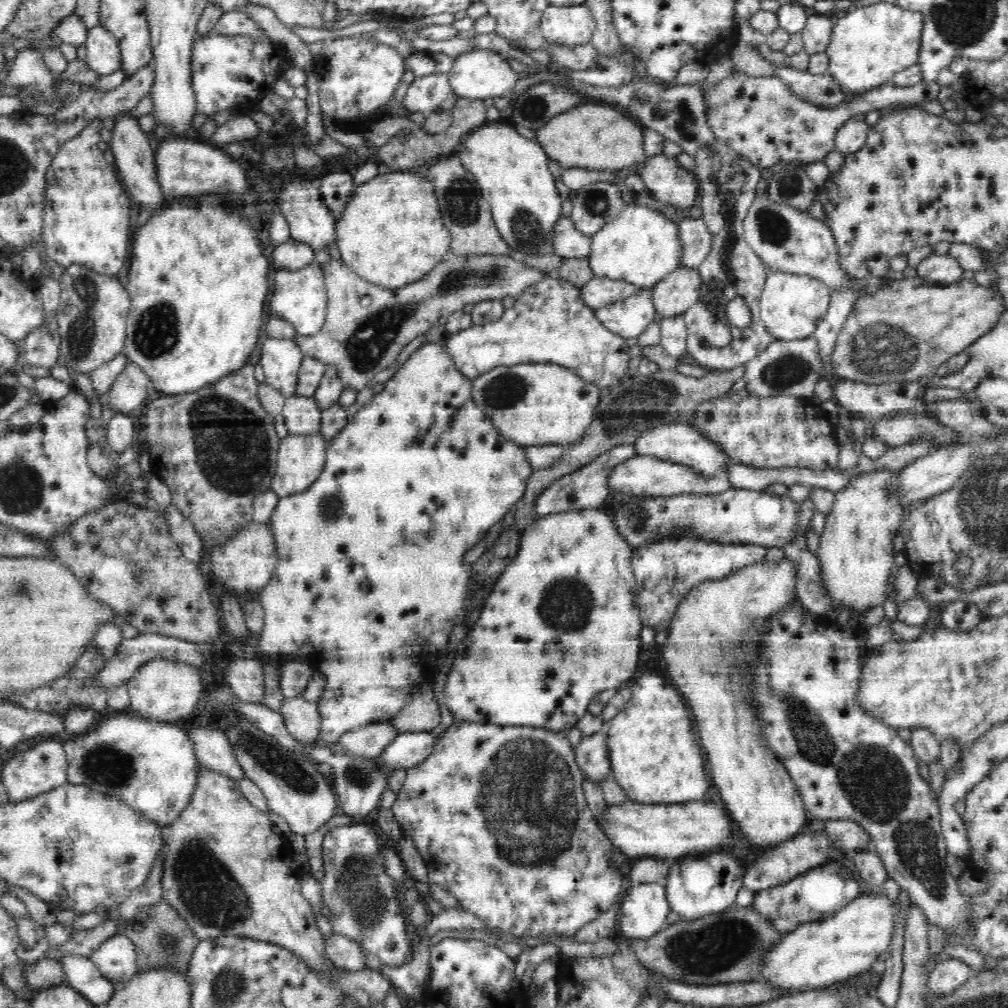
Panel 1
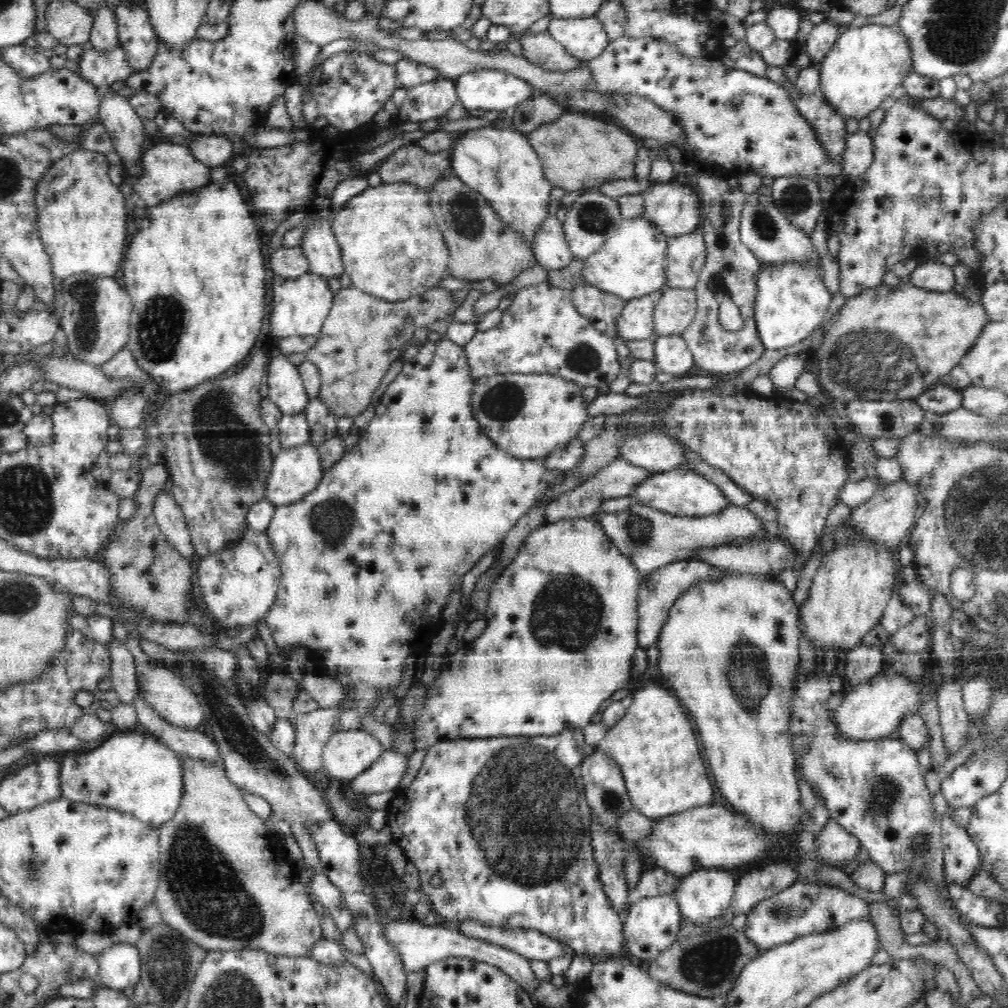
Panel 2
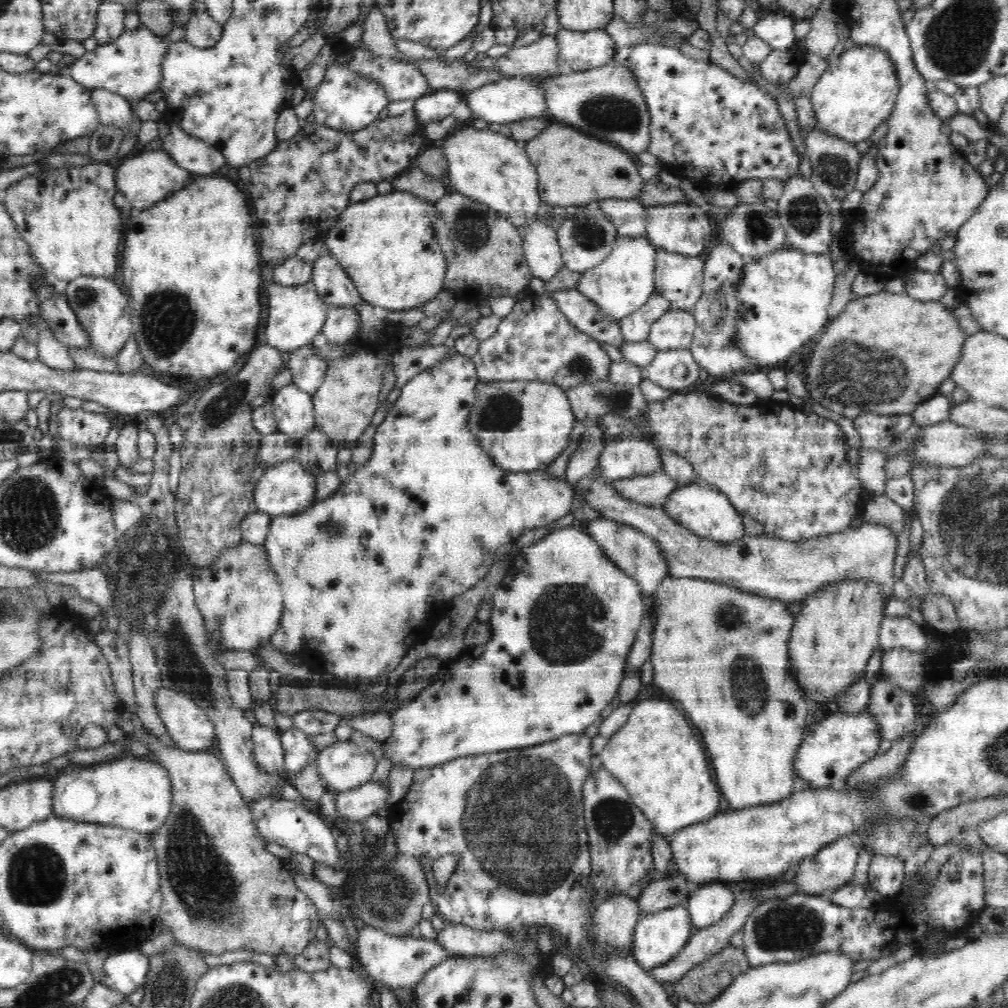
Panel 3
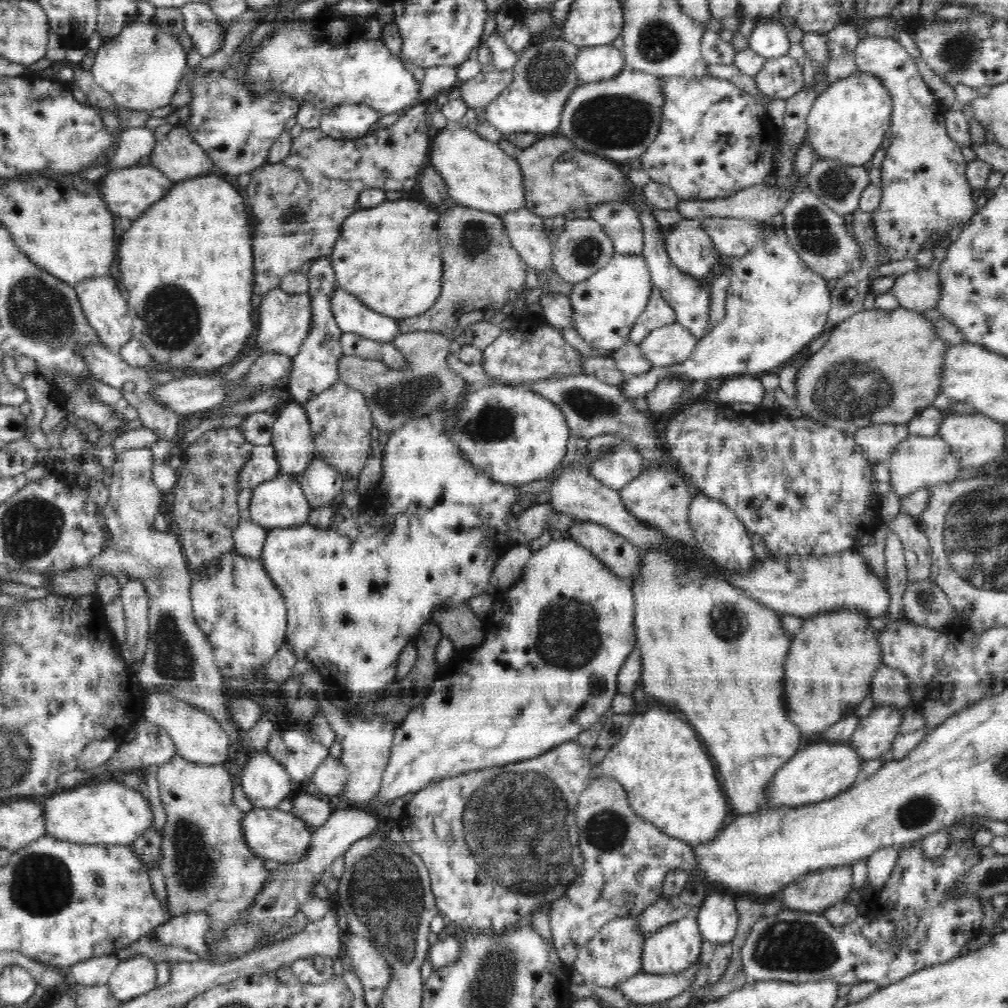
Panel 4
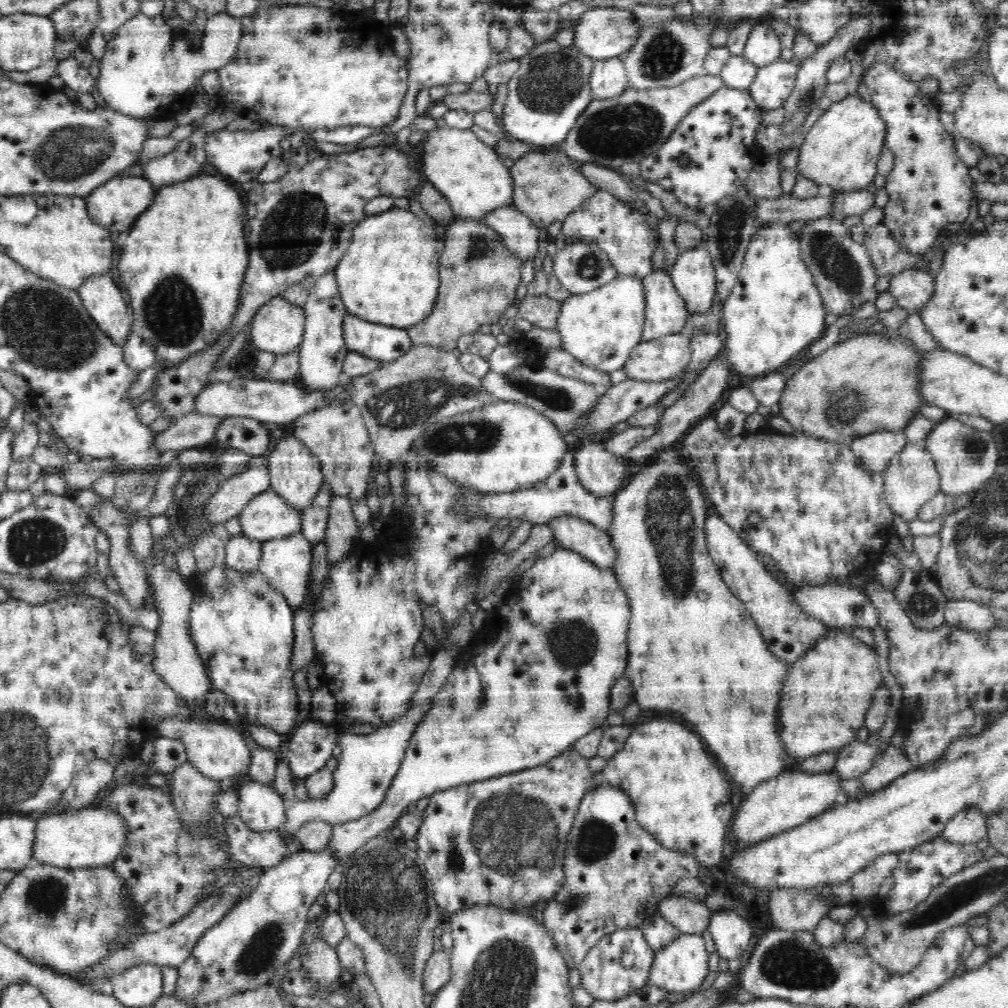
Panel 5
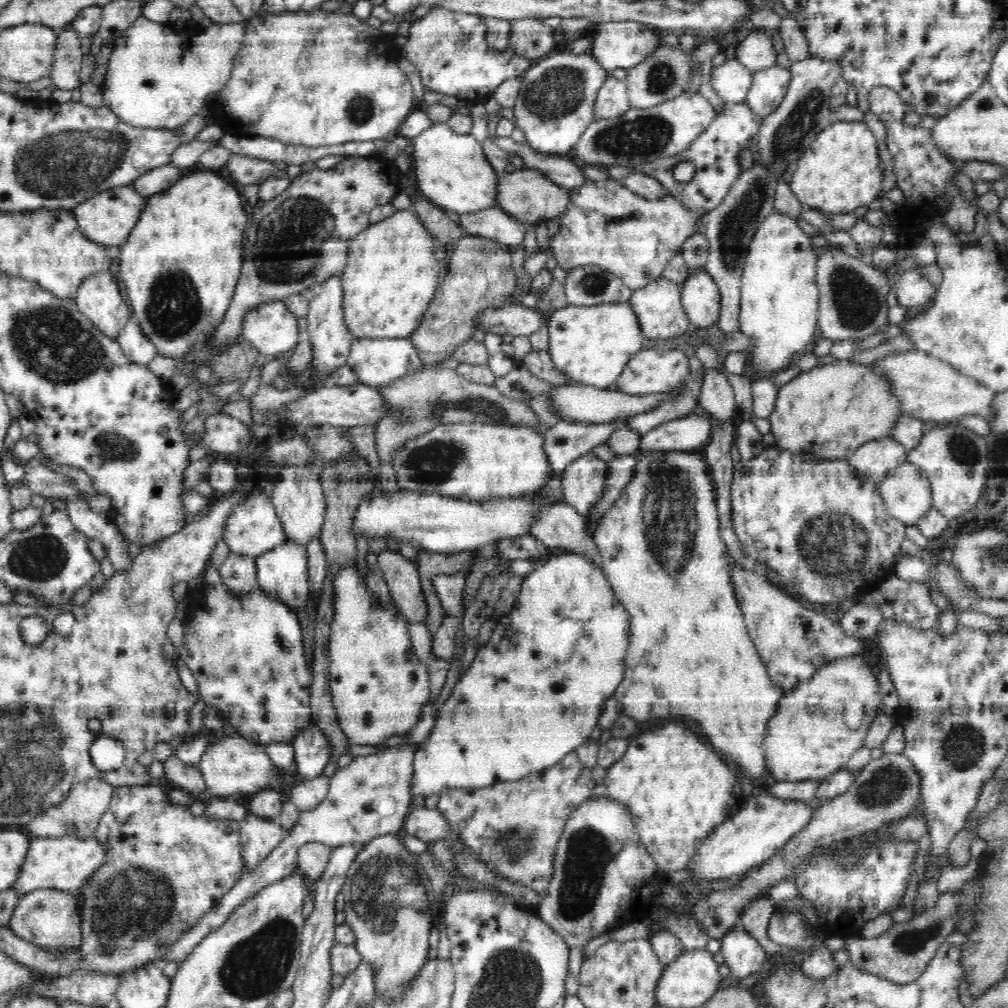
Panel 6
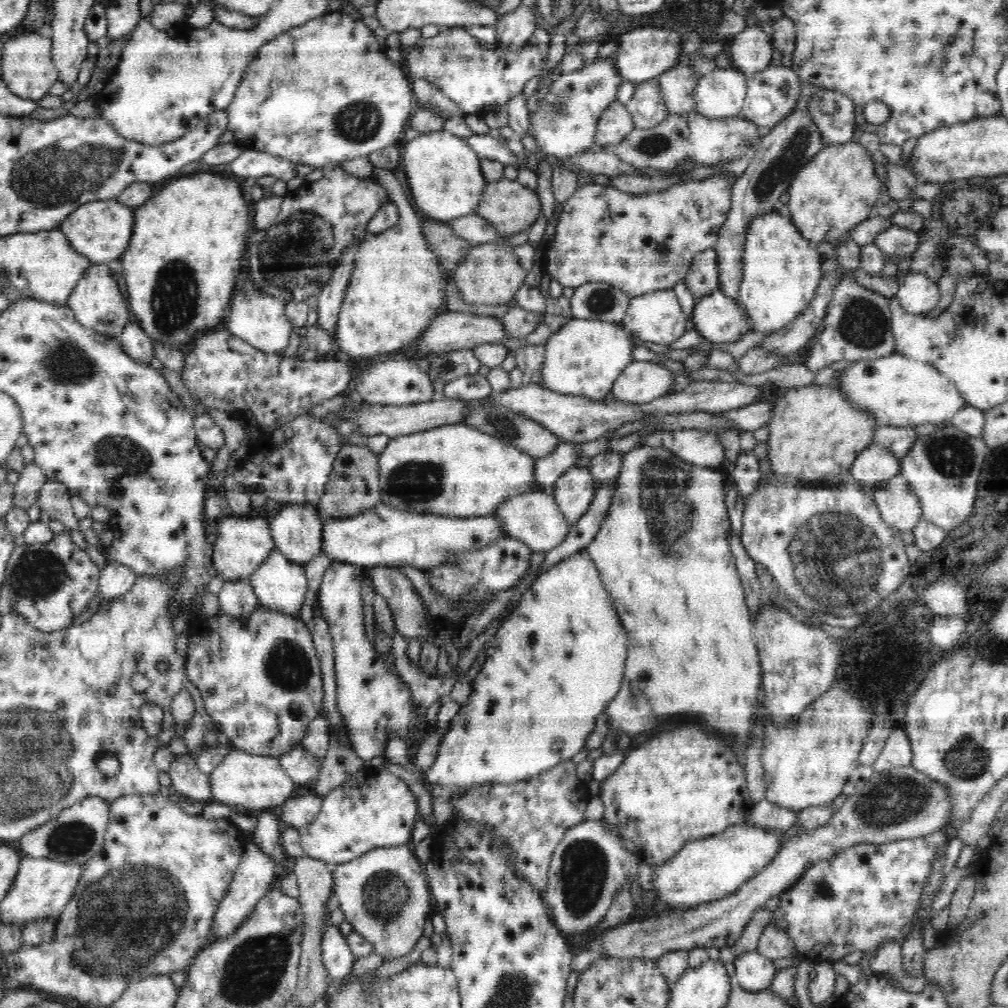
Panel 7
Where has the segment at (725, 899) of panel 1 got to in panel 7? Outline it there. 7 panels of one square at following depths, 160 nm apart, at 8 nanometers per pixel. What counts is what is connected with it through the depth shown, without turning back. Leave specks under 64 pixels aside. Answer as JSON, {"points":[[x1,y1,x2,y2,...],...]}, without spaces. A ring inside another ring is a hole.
{"points":[[756,950,736,957,730,965,730,970,735,985,756,992,770,990,777,969,770,959,760,955]]}

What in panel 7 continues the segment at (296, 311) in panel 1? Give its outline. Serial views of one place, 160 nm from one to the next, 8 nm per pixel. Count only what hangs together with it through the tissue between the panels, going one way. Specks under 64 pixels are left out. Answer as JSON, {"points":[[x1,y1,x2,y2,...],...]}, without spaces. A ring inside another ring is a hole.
{"points":[[244,276,239,280,225,314,228,319,227,330,264,353,275,354,286,351,294,327,286,317,285,306,286,304,279,298,264,294,261,289,255,288,251,279]]}

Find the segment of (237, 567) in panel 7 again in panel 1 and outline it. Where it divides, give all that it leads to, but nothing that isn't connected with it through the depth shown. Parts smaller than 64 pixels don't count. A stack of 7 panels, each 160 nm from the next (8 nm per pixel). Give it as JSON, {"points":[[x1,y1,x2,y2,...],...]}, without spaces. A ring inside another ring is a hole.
{"points":[[320,431,310,436,293,436,289,434,281,440,277,455,276,474,271,482,271,490,278,498,304,492,319,476,325,465,325,455,329,442]]}

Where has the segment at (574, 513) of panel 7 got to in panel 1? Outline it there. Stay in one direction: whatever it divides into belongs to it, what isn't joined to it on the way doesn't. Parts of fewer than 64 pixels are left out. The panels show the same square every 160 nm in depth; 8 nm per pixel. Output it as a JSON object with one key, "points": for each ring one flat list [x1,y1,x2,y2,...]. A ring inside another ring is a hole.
{"points":[[690,422,663,424,645,430,633,445,638,454,688,466,702,478,714,478,716,475,725,474,730,459,720,446,705,438,705,435,694,429]]}

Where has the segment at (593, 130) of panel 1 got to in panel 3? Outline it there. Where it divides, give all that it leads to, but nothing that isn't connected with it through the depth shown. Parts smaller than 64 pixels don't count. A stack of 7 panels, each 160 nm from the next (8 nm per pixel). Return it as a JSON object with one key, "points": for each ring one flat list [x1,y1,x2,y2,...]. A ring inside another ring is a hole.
{"points":[[553,122,526,144,526,153,538,173,538,193,540,202,554,206,586,206,595,205,602,199,615,198,624,200,639,200,645,180,638,173,636,158,628,154,624,149,612,143,606,143,592,137,564,123],[566,152,580,152,580,162,590,162,590,172,586,170,574,170,570,162,574,160,562,160,556,154]]}

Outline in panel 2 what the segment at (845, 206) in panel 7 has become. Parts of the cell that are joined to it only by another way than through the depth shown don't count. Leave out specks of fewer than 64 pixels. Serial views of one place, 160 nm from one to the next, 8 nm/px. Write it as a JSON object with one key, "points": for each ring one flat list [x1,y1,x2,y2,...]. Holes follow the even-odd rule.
{"points":[[875,23,860,27,848,25,842,28,834,46,821,60,818,91,844,120,856,118,859,122,879,108,888,96,901,92,910,66,912,49,906,36]]}

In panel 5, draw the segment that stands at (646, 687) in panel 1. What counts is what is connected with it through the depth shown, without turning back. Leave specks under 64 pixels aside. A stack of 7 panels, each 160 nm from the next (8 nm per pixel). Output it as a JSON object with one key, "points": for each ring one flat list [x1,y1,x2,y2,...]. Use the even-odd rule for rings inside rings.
{"points":[[664,717,637,725,631,730,630,736,626,739,624,746,618,750,612,758,607,760,602,772,605,775,606,784,622,790,630,798,633,808,635,809,636,821,640,824,642,829,652,834,652,837,660,842,661,846,664,846,667,850,673,850,673,852,690,854,693,858,696,858,696,861,699,862,702,868,718,866,721,858,724,856,723,849,726,847,726,832,730,830,731,820,732,817,734,817,734,806,732,806,730,800,733,786,730,786,730,784,726,782,728,778,722,776,722,770,716,766,714,758,706,752,706,748,704,748,704,744,702,744,702,740,698,738,698,734,694,734,694,732,690,732,688,728,684,728,682,724,678,724,678,722,674,722,674,720,666,720]]}

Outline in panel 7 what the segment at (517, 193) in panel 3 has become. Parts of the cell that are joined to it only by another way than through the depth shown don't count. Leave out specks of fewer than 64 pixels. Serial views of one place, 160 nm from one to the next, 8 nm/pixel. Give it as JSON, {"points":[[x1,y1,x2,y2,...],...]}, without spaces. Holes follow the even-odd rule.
{"points":[[447,130,421,133,418,138,403,143,401,161,418,213,436,219,449,221,476,213,476,208,488,182,482,174,482,167,476,151,466,139]]}

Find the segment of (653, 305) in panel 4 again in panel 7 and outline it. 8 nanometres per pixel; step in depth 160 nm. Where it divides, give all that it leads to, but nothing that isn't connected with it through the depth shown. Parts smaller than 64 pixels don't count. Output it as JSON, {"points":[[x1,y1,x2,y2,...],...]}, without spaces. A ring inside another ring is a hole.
{"points":[[672,289,657,290,630,299,624,328,645,342,670,345,687,332,687,315,681,310,678,297]]}

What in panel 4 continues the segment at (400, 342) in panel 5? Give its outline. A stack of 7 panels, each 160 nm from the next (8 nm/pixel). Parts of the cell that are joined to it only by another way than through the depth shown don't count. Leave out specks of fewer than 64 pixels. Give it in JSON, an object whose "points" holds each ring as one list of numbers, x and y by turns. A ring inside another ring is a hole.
{"points":[[338,284,330,295,330,311,342,332,356,334,359,338,390,344,401,334,394,319,368,309]]}

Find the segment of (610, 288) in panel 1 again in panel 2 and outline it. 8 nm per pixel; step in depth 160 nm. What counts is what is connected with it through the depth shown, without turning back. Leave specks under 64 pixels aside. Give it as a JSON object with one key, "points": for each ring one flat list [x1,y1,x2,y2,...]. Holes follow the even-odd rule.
{"points":[[586,284,572,289,572,303,600,333,620,340,615,320,625,306,624,299]]}

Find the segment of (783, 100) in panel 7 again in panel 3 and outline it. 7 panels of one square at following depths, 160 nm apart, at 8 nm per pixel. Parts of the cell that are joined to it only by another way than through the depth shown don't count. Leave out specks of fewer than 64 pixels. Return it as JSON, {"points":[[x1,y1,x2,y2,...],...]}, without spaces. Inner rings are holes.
{"points":[[774,49,760,64,757,69,761,76,773,84,788,83,796,75,799,63,794,59,794,54,788,49]]}

